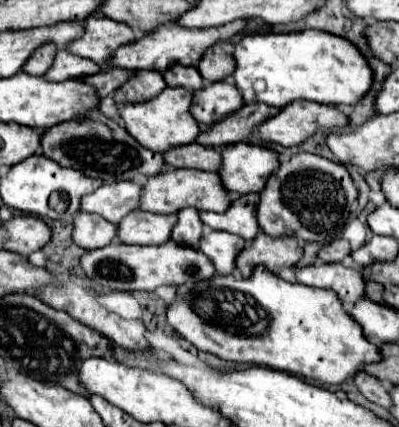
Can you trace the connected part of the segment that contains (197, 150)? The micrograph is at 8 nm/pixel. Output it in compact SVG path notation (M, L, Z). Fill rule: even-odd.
M182 145L164 153L168 167L188 167L202 171L218 171L222 165L222 155L214 147L204 145Z

